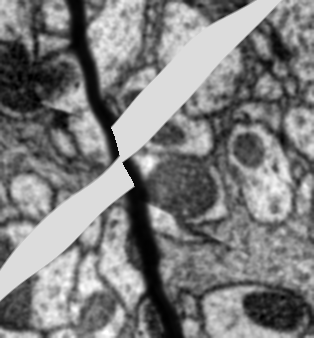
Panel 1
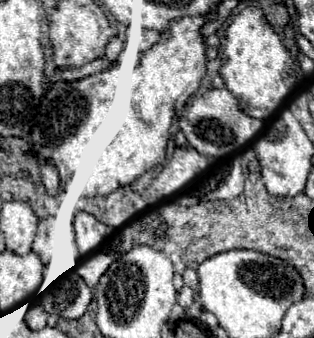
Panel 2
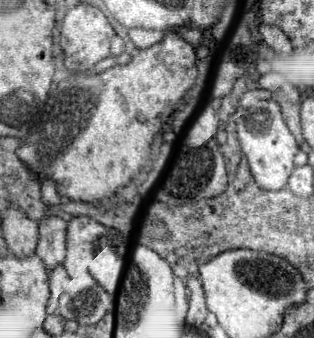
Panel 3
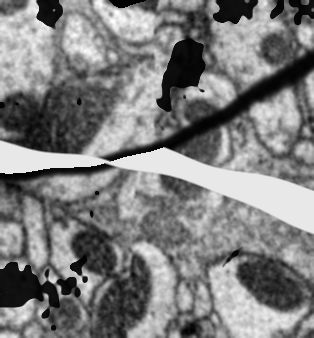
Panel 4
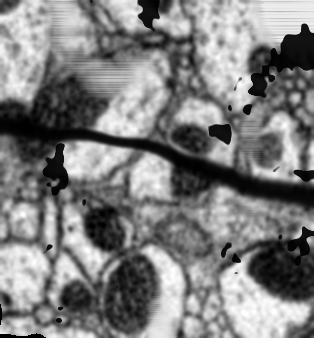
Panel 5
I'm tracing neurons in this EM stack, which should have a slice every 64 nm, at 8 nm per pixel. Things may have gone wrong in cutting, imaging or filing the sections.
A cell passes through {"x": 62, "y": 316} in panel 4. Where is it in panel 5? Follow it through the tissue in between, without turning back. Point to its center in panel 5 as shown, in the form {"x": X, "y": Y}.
{"x": 71, "y": 293}

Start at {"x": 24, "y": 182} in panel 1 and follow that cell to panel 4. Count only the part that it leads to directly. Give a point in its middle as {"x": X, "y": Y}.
{"x": 7, "y": 233}

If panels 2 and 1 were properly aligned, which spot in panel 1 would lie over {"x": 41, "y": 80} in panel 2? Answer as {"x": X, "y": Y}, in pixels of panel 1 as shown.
{"x": 33, "y": 42}

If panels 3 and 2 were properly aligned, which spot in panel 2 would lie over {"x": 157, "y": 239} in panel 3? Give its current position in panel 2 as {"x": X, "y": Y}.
{"x": 165, "y": 240}

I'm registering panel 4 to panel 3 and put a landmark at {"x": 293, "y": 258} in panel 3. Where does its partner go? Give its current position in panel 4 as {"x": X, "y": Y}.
{"x": 293, "y": 266}

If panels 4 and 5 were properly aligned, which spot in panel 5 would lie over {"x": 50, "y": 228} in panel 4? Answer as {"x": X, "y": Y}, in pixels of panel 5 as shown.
{"x": 64, "y": 206}

